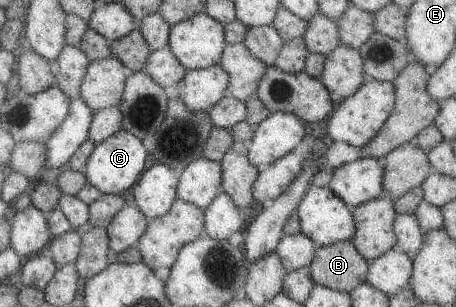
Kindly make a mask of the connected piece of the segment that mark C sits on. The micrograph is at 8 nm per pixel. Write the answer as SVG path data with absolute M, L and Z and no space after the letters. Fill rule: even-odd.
M120 129L95 145L80 172L84 175L86 182L98 189L101 194L119 195L119 193L124 193L130 189L131 185L136 184L138 177L142 174L142 169L144 169L144 161L147 155L148 152L138 137Z

